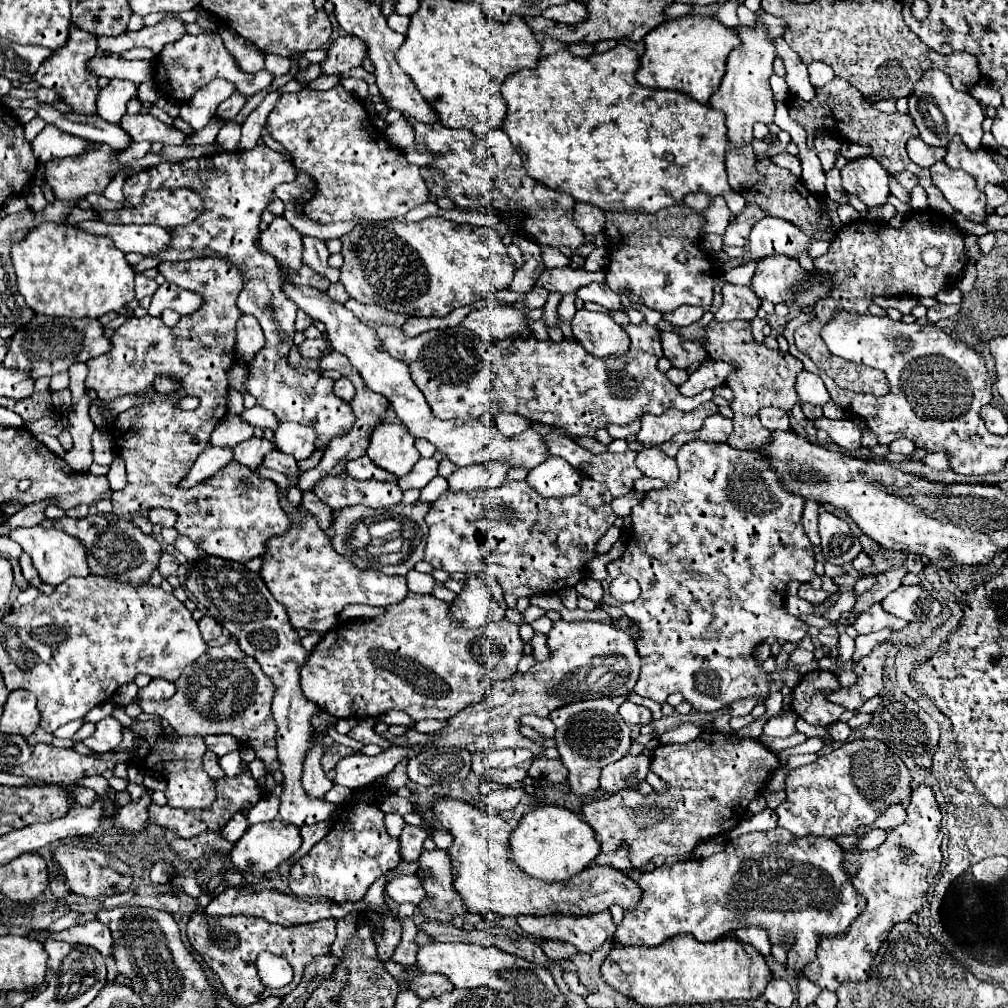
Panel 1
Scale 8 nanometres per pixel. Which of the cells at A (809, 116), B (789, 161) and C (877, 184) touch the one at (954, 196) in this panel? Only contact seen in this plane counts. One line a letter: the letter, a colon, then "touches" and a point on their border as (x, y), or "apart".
A: touches (940, 191)
B: apart
C: apart

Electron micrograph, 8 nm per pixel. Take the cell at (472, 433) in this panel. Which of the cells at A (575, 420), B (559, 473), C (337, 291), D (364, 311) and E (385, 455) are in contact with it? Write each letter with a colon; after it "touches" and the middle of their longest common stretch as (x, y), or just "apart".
A: touches (417, 385)
B: touches (541, 462)
C: touches (333, 300)
D: touches (358, 318)
E: touches (408, 430)

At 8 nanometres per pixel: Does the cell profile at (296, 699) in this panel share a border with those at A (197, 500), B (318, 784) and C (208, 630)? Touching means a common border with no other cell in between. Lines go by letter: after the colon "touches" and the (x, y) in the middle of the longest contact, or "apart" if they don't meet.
A: touches (225, 558)
B: touches (301, 775)
C: touches (215, 619)

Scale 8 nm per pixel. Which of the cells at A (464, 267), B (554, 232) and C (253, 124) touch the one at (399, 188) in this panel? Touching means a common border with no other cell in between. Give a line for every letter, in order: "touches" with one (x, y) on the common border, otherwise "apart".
A: touches (383, 219)
B: touches (419, 170)
C: touches (273, 108)

